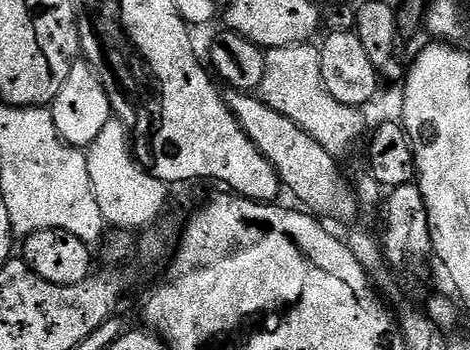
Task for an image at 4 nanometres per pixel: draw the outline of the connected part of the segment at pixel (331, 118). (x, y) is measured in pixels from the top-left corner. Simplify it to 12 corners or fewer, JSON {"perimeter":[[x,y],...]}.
{"perimeter":[[316,45],[266,51],[258,89],[325,152],[343,159],[363,112],[320,78]]}

